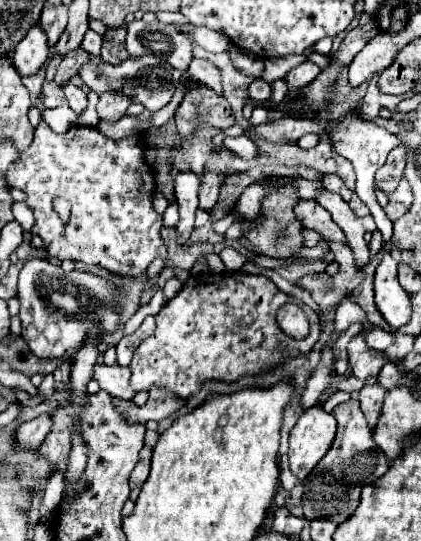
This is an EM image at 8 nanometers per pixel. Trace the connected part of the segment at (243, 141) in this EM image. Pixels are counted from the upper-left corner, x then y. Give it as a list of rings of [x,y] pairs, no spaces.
[[[239,135],[239,137],[227,137],[223,141],[231,151],[235,151],[241,159],[245,161],[257,161],[259,159],[259,151],[257,145],[247,137],[247,135]]]

